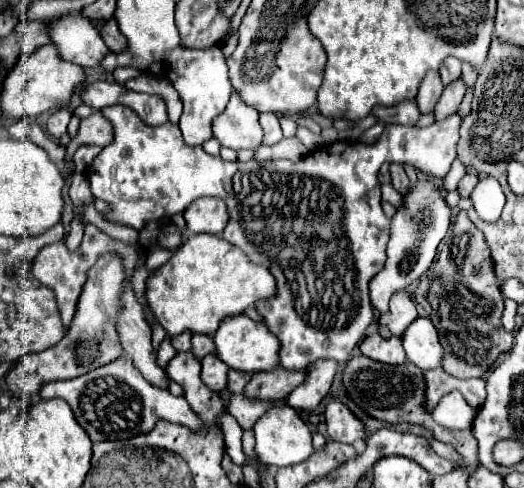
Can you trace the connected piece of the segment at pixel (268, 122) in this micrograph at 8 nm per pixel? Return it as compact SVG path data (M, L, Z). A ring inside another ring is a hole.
M261 113L261 125L265 131L265 139L263 145L275 145L277 141L281 141L283 133L279 127L279 119L275 113Z

